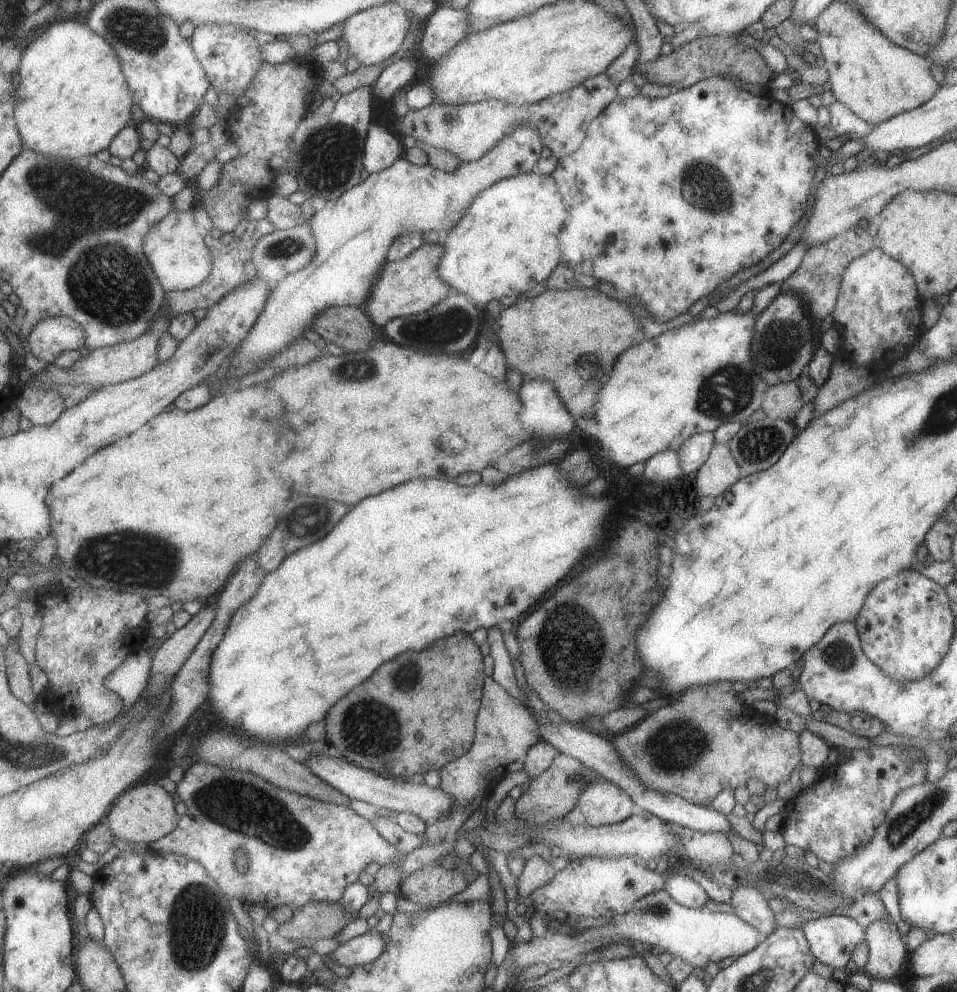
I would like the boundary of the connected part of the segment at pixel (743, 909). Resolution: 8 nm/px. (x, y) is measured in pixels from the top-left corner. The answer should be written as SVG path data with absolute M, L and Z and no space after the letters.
M743 884L732 892L729 902L733 907L733 914L752 926L759 938L767 936L776 928L774 912L769 908L766 899L755 887Z

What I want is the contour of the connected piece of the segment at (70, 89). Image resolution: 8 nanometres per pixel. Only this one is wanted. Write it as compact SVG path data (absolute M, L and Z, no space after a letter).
M67 16L66 18L61 18L60 22L53 23L48 30L28 46L23 55L22 65L18 74L20 75L20 84L16 90L16 101L18 102L16 119L18 120L24 144L44 155L64 159L76 159L99 154L101 150L107 150L115 140L115 137L133 122L133 106L136 105L134 94L127 82L121 59L116 53L115 47L104 36L97 34L87 23L81 22L81 20L72 20L70 16Z

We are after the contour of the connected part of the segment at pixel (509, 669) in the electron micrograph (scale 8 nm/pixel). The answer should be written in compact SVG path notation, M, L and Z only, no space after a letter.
M493 627L488 631L487 642L490 646L490 655L494 660L494 668L492 676L495 680L506 688L515 698L523 701L532 713L535 713L526 702L526 694L519 688L517 684L517 676L515 676L515 668L513 668L513 660L509 656L507 644L505 644L505 633L501 632L498 627Z

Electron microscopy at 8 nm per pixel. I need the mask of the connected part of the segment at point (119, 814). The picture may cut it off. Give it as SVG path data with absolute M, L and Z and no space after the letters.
M159 782L133 785L118 798L106 818L114 836L129 842L144 842L149 847L171 834L181 820L182 816L175 810L173 796Z

